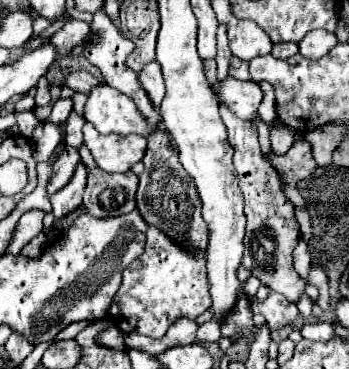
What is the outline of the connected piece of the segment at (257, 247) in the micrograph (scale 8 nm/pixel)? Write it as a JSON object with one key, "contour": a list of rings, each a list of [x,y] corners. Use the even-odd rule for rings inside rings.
{"contour":[[[227,107],[221,109],[221,119],[229,133],[229,143],[233,147],[233,163],[239,177],[239,189],[245,199],[245,215],[247,215],[247,233],[245,233],[245,255],[243,267],[251,271],[263,285],[271,291],[281,293],[291,303],[299,303],[305,293],[305,279],[293,267],[293,249],[299,243],[299,225],[295,219],[295,207],[283,193],[281,181],[273,167],[263,159],[257,127],[249,121],[237,119]]]}

